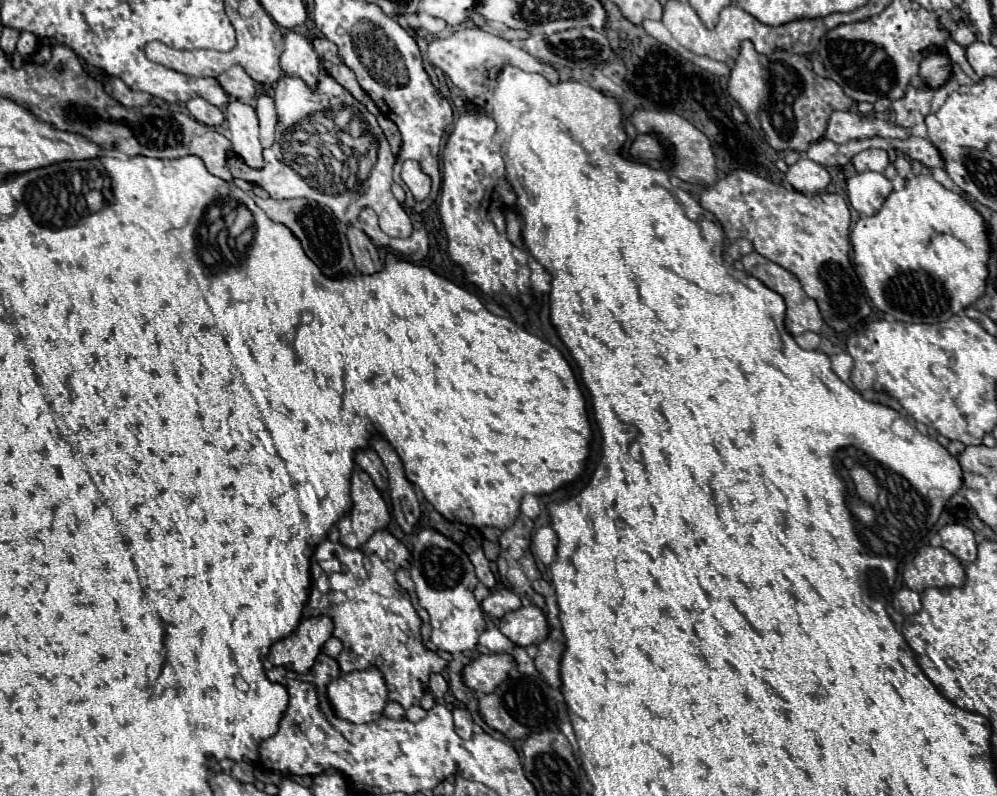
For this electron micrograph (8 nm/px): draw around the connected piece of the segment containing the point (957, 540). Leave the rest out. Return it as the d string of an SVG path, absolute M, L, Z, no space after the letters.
M948 524L940 528L942 548L946 548L950 554L954 554L962 564L976 560L976 540L974 532L962 524Z

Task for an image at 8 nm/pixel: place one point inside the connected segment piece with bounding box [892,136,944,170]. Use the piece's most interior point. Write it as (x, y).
(919, 149)

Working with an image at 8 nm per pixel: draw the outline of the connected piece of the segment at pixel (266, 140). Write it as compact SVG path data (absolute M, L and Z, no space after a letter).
M260 94L256 114L258 114L258 120L260 120L260 142L262 142L264 148L270 148L274 144L274 128L276 128L274 100L266 94Z

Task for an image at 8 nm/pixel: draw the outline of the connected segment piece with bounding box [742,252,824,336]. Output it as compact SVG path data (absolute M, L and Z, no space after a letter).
M750 252L748 256L744 256L744 258L742 258L742 266L744 266L744 272L746 272L746 274L758 278L764 286L768 286L770 290L778 292L778 294L784 298L784 302L786 302L784 326L786 326L786 330L788 330L792 336L798 336L798 334L808 332L808 330L810 330L810 332L820 332L824 320L822 320L822 316L820 316L820 312L818 312L818 306L816 306L814 300L810 300L810 298L806 296L806 292L802 290L798 278L796 278L794 274L790 274L790 272L784 270L782 266L778 266L778 264L774 264L774 262L770 262L770 260L766 260L766 258L760 256L758 252Z

